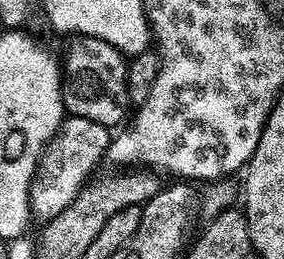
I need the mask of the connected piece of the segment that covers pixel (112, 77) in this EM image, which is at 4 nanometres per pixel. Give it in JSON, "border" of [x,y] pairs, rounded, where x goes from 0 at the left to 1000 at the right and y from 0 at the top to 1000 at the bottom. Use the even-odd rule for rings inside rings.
{"border":[[[261,131],[246,151],[257,154],[229,181],[215,293],[215,386],[229,394],[232,432],[306,452],[306,467],[349,467],[387,498],[408,494],[440,425],[461,413],[440,351],[444,216],[349,143]]]}

